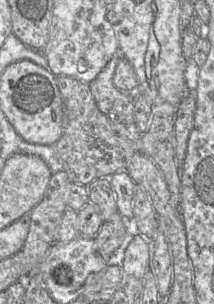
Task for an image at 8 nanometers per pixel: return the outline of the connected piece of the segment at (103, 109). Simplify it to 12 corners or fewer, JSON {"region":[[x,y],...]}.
{"region":[[121,54],[114,55],[89,84],[101,113],[108,115],[115,101],[135,93],[119,91],[113,77]]}

